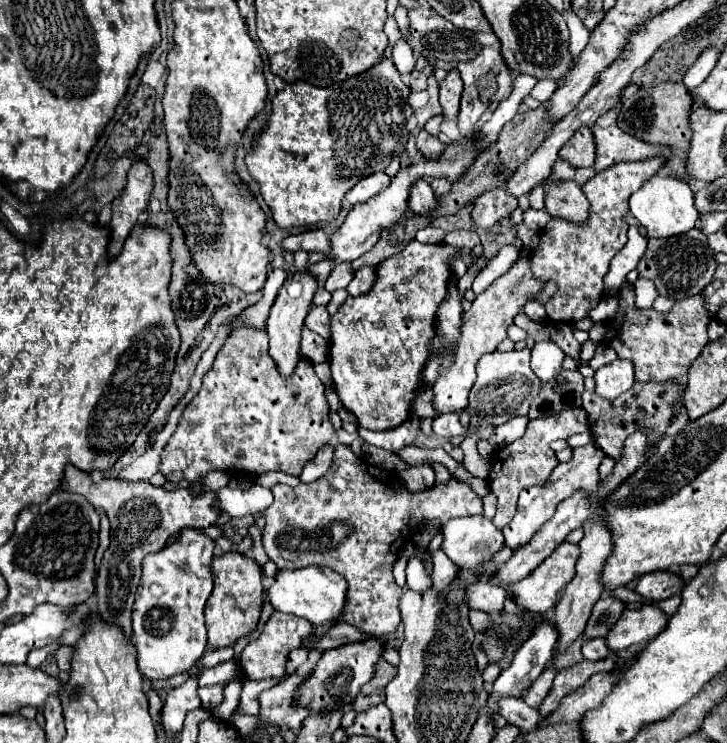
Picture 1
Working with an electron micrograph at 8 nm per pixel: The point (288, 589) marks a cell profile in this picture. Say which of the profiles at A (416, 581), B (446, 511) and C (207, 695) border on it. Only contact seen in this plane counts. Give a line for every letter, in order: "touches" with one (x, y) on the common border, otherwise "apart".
A: apart
B: touches (332, 570)
C: apart

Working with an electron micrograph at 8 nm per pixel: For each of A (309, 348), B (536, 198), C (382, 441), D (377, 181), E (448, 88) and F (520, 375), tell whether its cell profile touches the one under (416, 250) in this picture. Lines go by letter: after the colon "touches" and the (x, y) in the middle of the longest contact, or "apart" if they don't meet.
A: touches (329, 351)
B: apart
C: touches (386, 429)
D: apart
E: apart
F: apart

